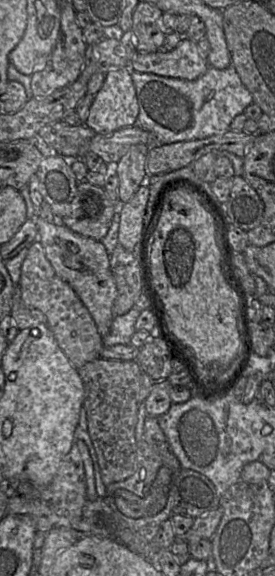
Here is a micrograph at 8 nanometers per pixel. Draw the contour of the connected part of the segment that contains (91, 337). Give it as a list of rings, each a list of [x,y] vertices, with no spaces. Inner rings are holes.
[[[38,240],[28,248],[27,256],[21,267],[19,289],[24,303],[40,310],[46,316],[47,326],[76,369],[101,358],[103,337],[99,334],[93,317],[73,288],[56,274]]]

